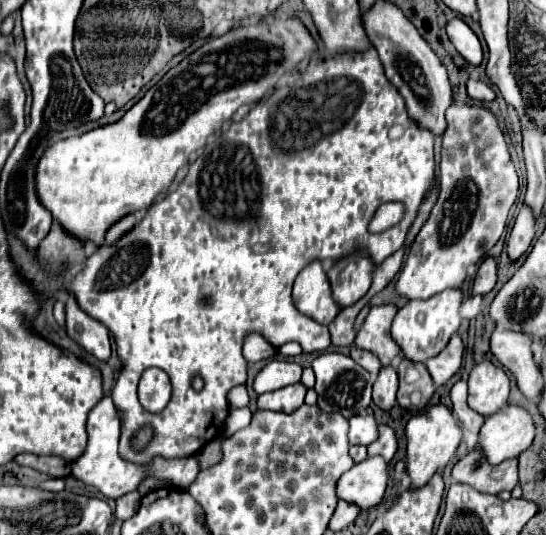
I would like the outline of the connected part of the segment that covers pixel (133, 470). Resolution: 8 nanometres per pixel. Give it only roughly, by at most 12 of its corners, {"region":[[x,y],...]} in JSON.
{"region":[[105,396],[71,476],[105,498],[137,490],[149,468],[117,452],[119,418]]}

